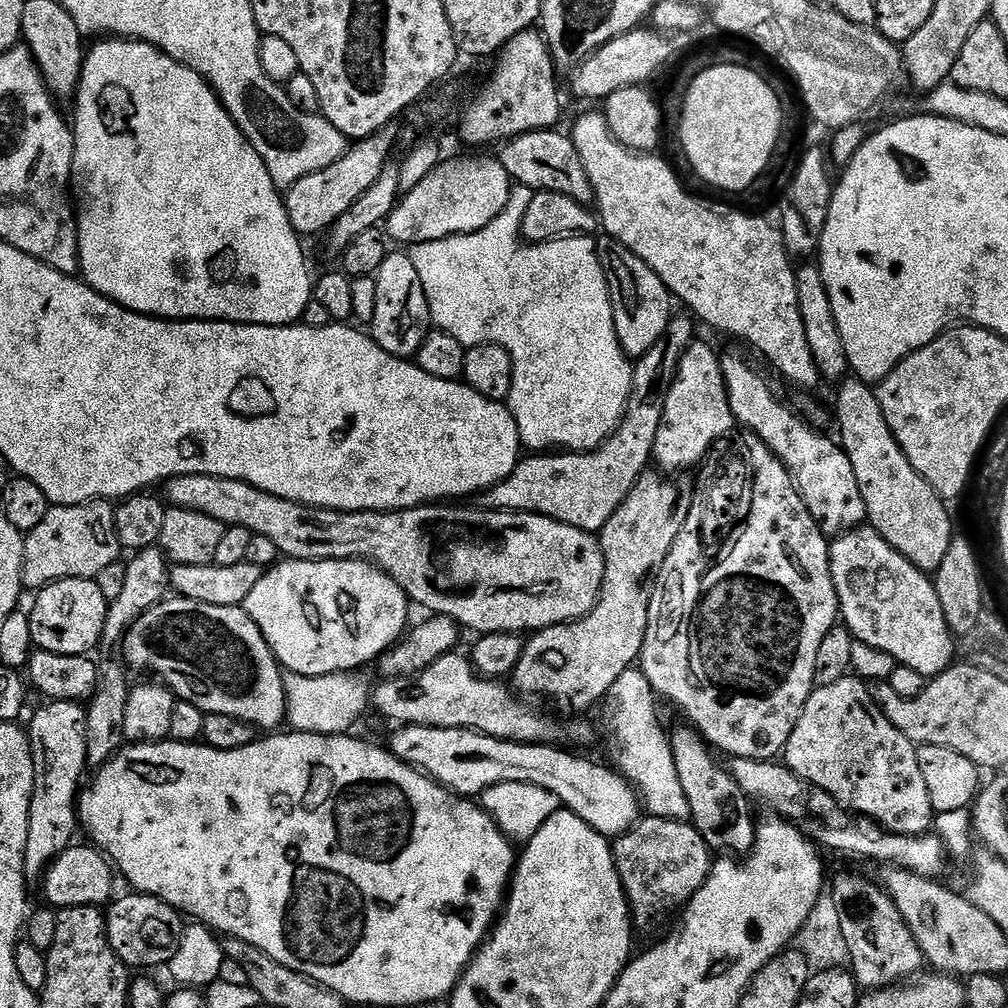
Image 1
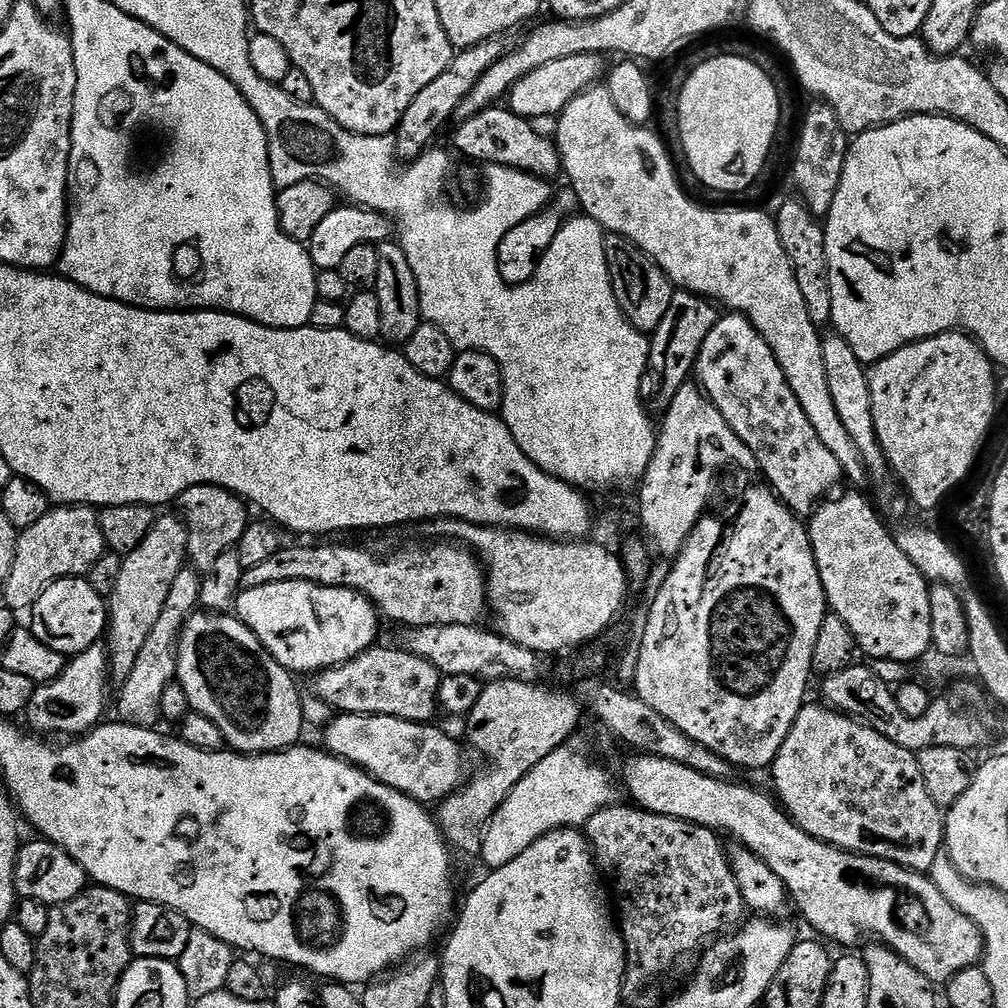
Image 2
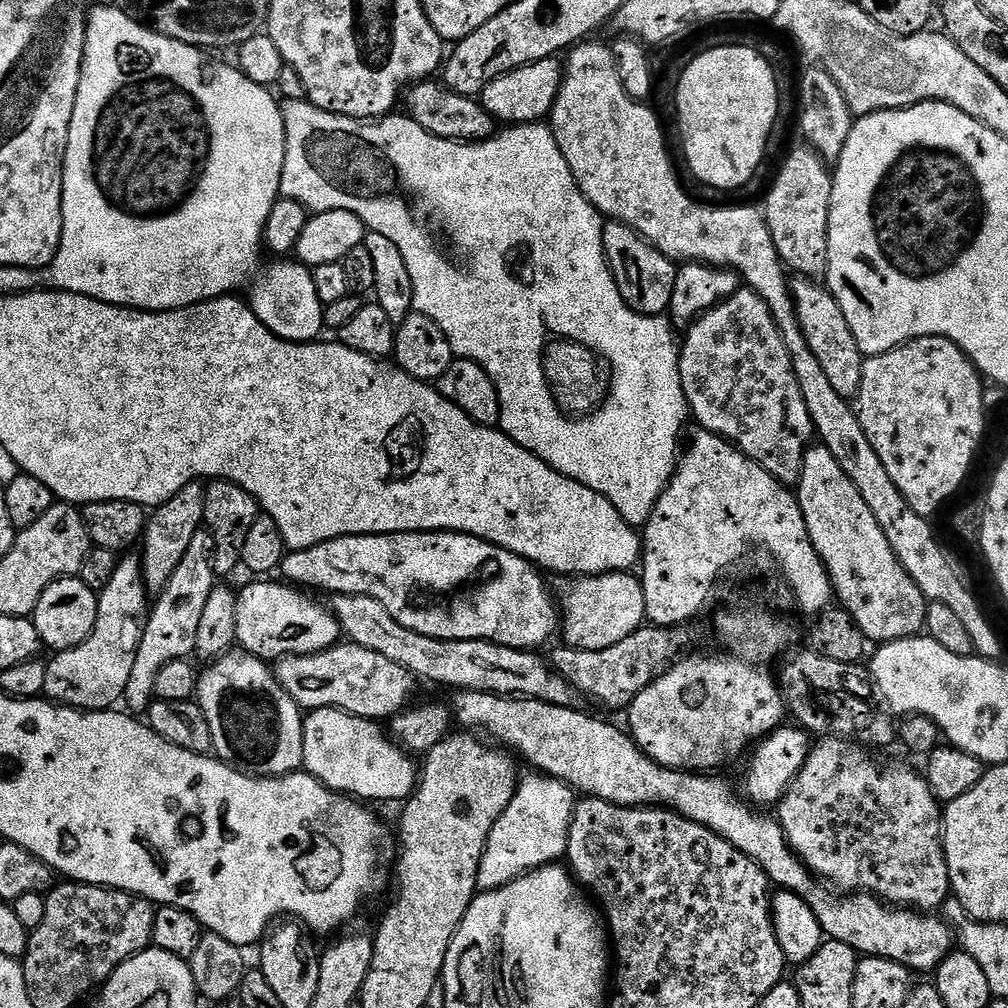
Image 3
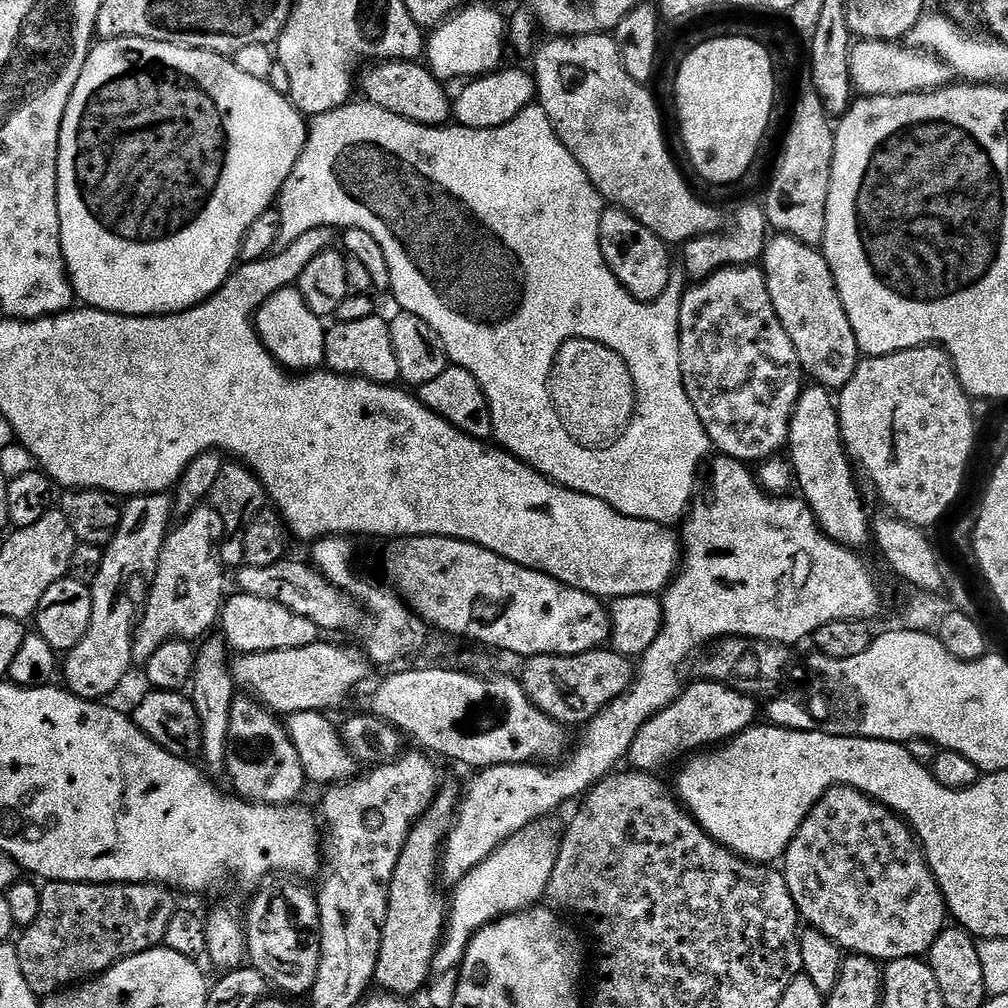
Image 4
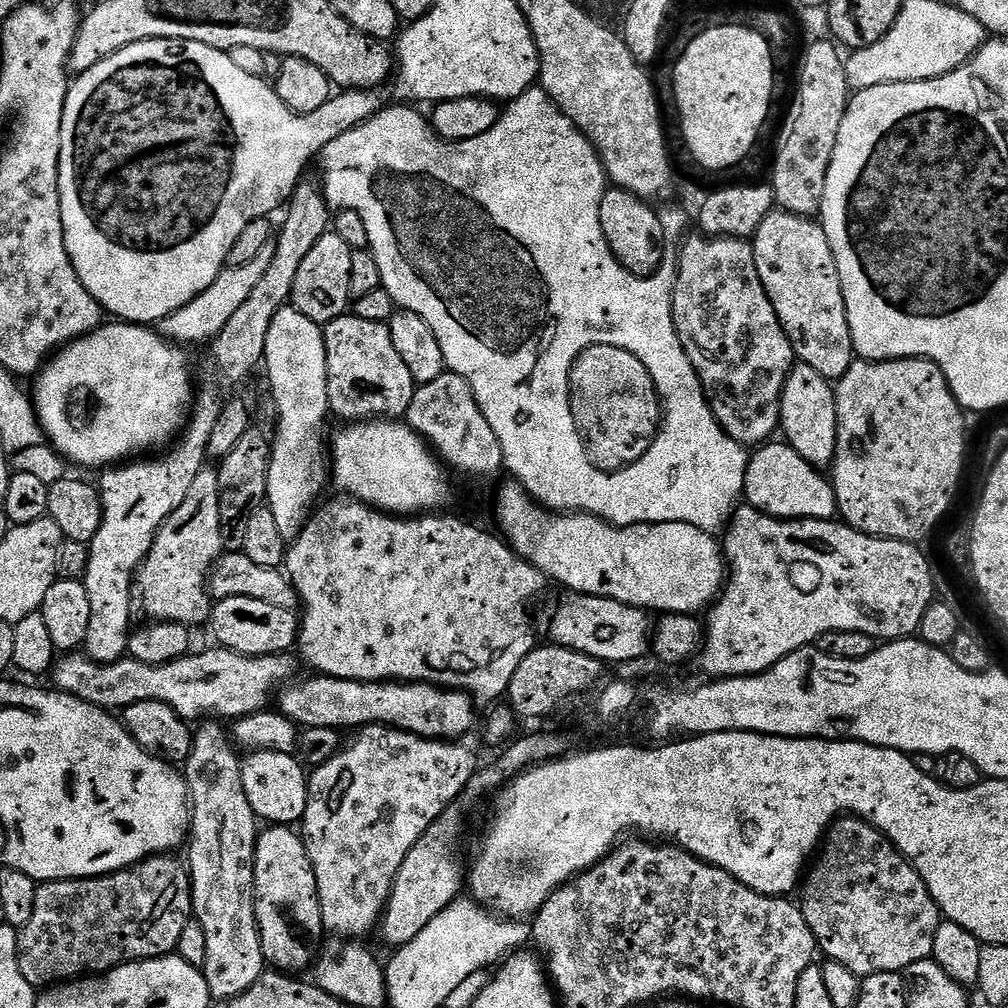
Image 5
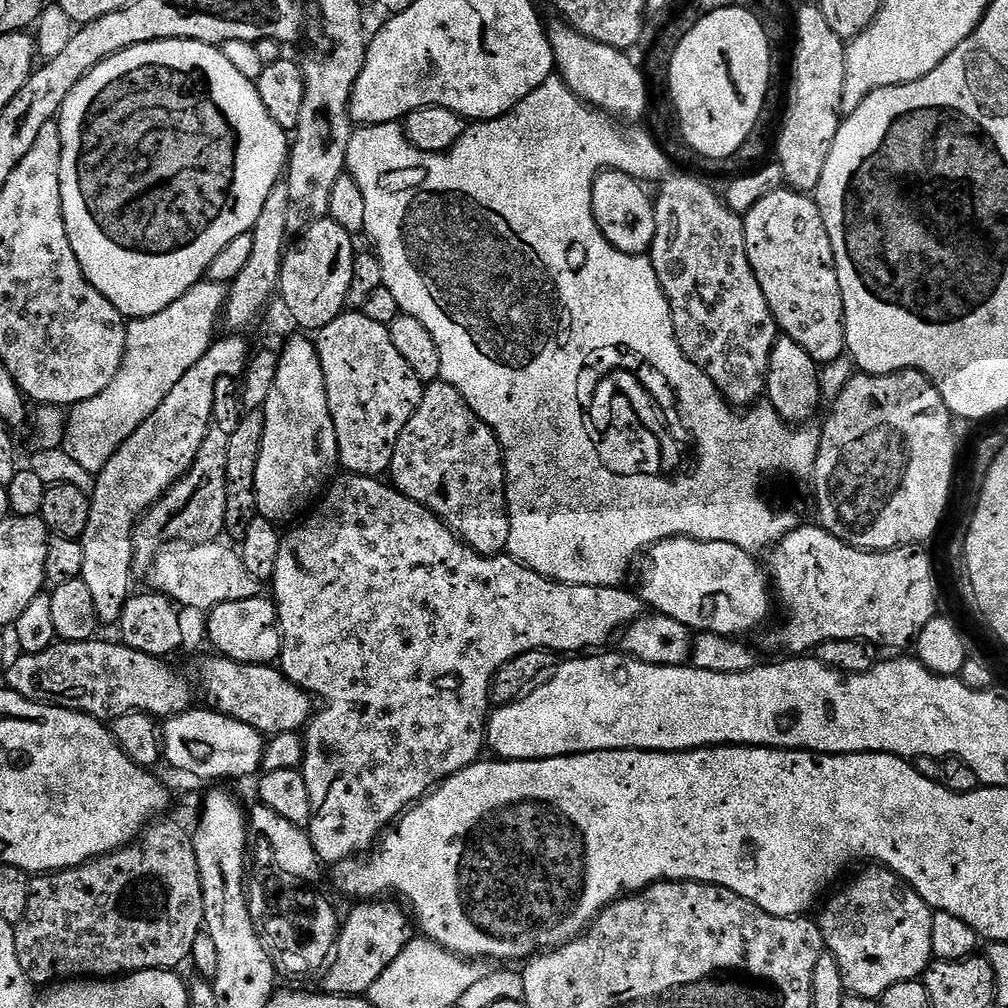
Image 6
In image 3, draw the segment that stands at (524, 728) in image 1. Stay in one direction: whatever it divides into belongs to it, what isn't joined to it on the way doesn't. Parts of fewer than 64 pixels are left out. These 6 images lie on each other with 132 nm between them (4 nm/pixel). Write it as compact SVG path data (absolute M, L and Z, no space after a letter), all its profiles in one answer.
M341 642L325 652L315 652L309 656L285 656L275 665L274 671L286 694L290 694L301 709L340 708L343 712L377 722L391 721L393 716L405 711L413 703L412 691L418 685L417 677L410 670L398 666L398 662L390 662L390 658L351 642Z

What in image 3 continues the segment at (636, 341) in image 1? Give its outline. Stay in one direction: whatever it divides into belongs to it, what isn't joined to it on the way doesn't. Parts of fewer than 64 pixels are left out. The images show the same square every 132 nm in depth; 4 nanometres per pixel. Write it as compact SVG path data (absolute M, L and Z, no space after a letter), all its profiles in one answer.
M615 222L604 225L604 253L608 259L608 268L628 308L643 316L663 316L667 313L670 294L674 294L677 269L673 261L652 247L630 226Z

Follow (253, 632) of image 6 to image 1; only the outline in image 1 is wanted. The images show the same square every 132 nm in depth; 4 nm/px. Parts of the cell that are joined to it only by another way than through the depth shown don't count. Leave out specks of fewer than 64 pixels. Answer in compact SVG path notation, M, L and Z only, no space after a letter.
M281 559L265 571L264 576L250 590L250 598L242 605L248 617L258 626L266 638L270 650L289 672L305 671L304 627L308 620L304 615L312 612L312 648L316 651L315 675L351 673L363 669L366 664L379 661L385 652L405 635L408 624L408 595L376 564L369 560L289 560Z

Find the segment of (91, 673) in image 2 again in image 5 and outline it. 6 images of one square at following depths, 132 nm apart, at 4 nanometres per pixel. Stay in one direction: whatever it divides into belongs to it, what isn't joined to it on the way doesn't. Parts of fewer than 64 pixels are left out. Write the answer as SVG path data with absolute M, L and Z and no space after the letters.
M212 392L202 393L196 409L194 409L195 404L191 409L190 419L179 437L181 440L165 454L164 460L140 460L137 464L124 462L119 466L109 467L101 475L105 476L98 480L104 513L102 526L98 534L94 534L88 550L88 569L82 581L86 586L86 594L90 594L90 630L86 630L82 648L91 660L97 660L99 664L112 664L115 660L122 660L128 656L128 638L130 629L133 627L132 584L134 588L134 577L150 554L158 530L166 522L166 518L170 518L170 514L174 514L178 506L182 506L186 494L190 494L190 486L194 486L194 478L198 478L198 474L204 471L206 461L209 459L210 430L214 430L214 422L218 422L221 407L221 397L216 397Z

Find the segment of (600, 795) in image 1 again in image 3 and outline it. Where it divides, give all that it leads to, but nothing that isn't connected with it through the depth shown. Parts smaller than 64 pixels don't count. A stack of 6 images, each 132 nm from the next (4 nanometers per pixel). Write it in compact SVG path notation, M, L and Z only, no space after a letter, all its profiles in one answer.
M313 708L305 715L304 718L304 733L302 734L302 754L304 755L303 771L309 772L319 784L325 784L330 790L341 793L349 798L355 798L360 802L372 802L368 800L400 800L399 802L407 801L408 797L416 791L418 783L418 764L416 764L411 755L405 752L404 749L397 746L395 740L387 731L384 732L379 723L375 720L367 720L361 716L355 716L349 712L343 712L340 708Z

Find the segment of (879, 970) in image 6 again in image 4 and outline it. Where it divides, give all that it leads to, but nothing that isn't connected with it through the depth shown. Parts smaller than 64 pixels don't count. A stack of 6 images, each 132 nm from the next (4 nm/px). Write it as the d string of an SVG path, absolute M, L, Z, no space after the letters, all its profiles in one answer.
M832 788L815 804L808 817L802 822L798 834L790 842L788 849L784 851L782 871L786 878L786 886L794 898L803 923L811 931L826 934L826 938L830 938L845 953L869 956L871 960L877 962L910 958L911 956L923 957L934 946L934 942L940 937L940 933L944 931L946 921L950 916L948 905L944 902L942 890L930 870L928 860L924 856L924 850L921 848L920 841L916 839L912 829L896 813L891 812L886 805L870 799L866 794L859 792L857 788Z

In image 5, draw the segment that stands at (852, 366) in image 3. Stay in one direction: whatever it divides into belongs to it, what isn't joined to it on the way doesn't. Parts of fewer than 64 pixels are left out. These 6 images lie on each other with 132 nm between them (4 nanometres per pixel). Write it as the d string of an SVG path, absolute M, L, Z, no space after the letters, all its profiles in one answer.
M774 210L765 218L762 226L758 226L756 235L751 241L751 246L754 262L758 266L758 278L762 278L762 286L774 306L774 314L778 314L778 322L782 322L782 330L786 334L786 338L790 338L792 348L796 351L797 361L818 370L818 374L822 374L830 382L840 381L846 374L846 370L850 370L850 366L854 363L854 349L852 347L852 335L850 334L850 322L846 314L846 302L842 294L842 282L838 278L838 266L834 262L834 250L830 250L830 242L824 233L824 225L807 216L795 216L783 210Z

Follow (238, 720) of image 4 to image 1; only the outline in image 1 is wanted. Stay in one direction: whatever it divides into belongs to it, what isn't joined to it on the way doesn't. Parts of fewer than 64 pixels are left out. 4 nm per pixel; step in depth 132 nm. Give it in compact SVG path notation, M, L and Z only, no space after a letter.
M165 598L132 623L130 630L124 633L123 648L122 660L129 669L157 672L160 675L157 677L179 699L198 706L206 714L230 714L230 718L238 718L257 730L276 730L285 723L286 690L283 689L282 665L243 607L206 606L206 602Z

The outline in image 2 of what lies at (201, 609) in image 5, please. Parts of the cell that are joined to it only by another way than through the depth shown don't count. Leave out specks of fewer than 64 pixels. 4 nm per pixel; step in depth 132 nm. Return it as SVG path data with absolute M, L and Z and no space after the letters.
M186 566L174 578L174 586L170 586L170 595L166 598L166 606L162 606L162 614L154 630L150 630L150 638L142 646L134 670L130 670L130 678L119 685L114 696L114 712L118 715L119 723L138 726L139 728L156 728L164 720L162 714L162 694L166 686L173 683L176 674L176 644L180 640L180 631L184 623L190 619L193 612L200 608L200 581L201 573L195 568Z

